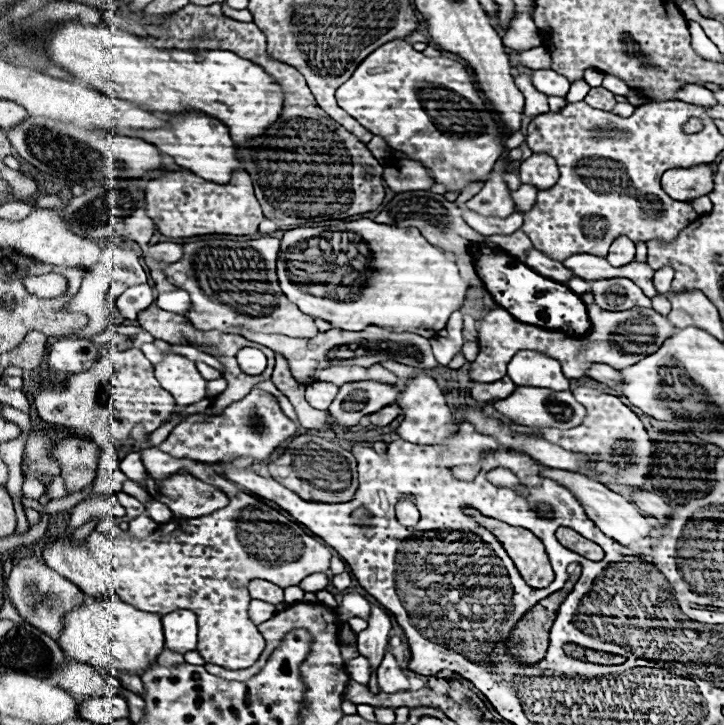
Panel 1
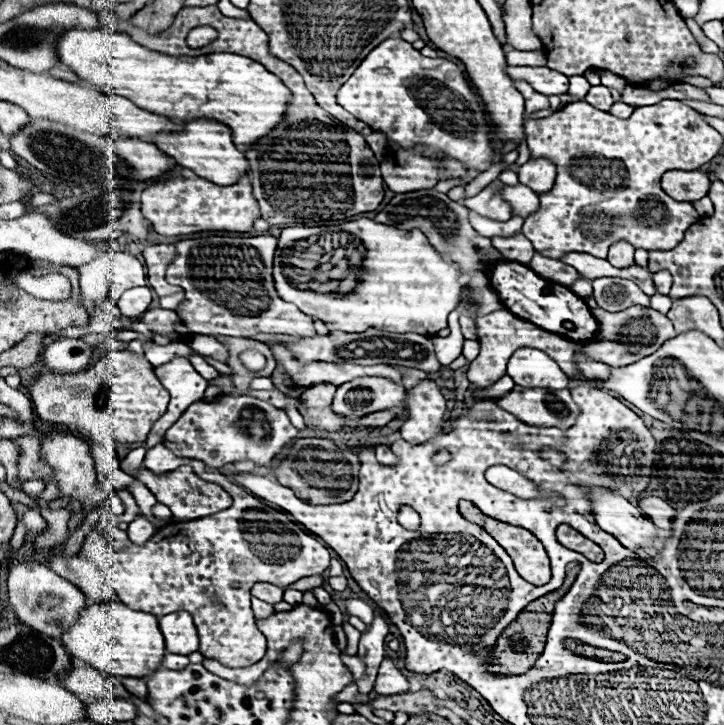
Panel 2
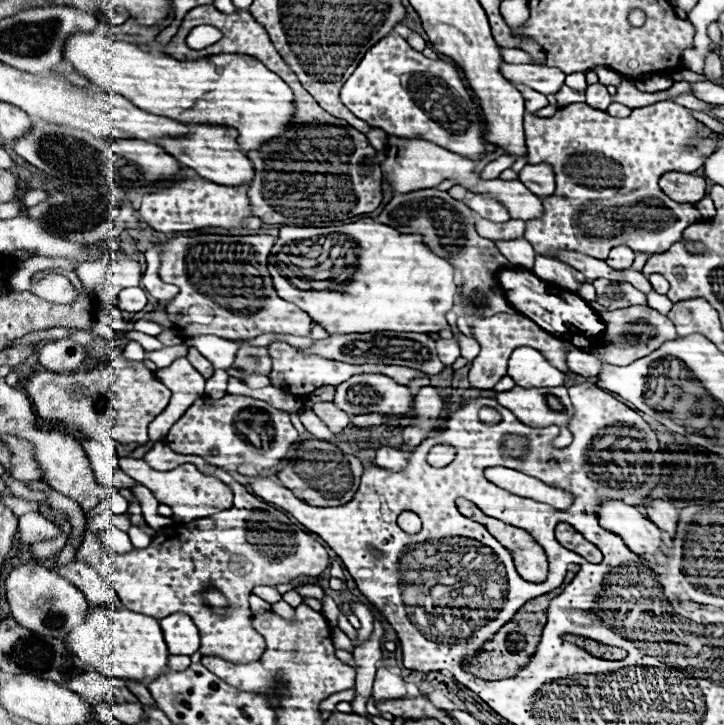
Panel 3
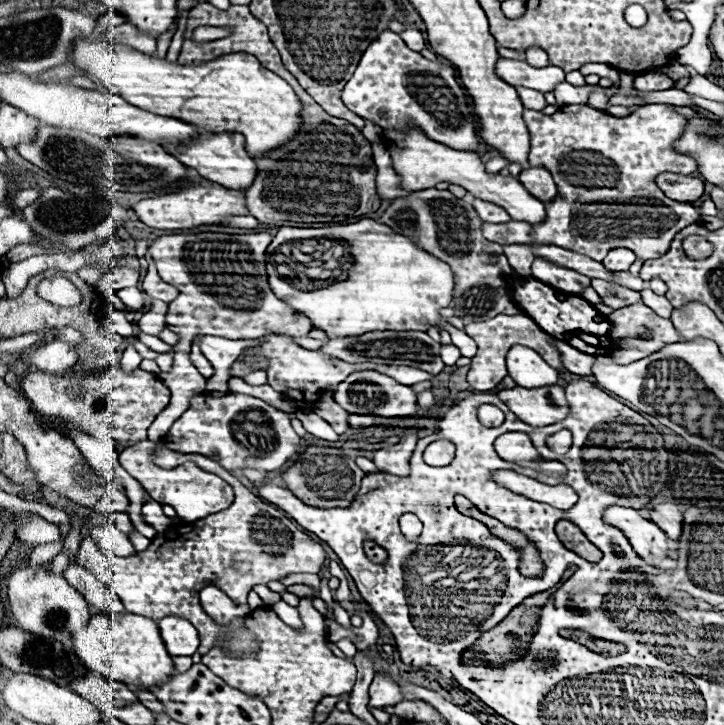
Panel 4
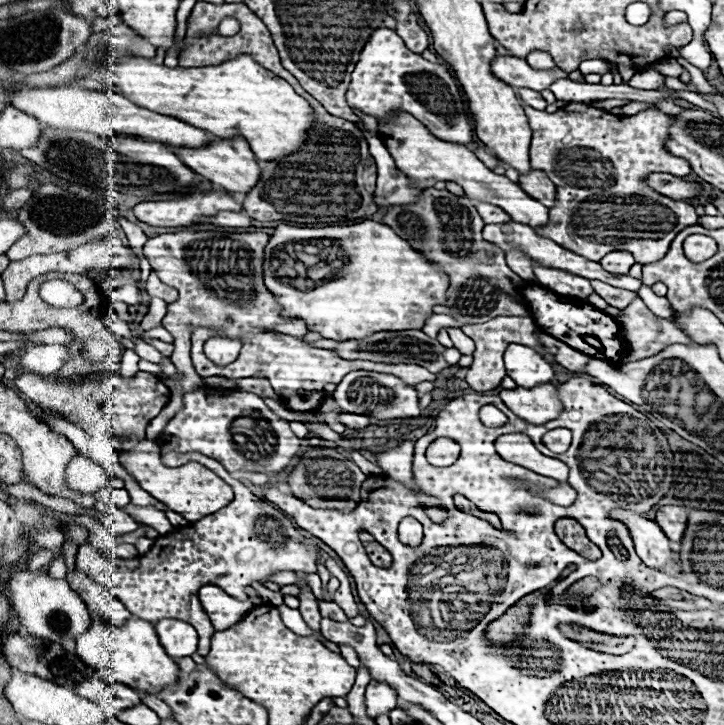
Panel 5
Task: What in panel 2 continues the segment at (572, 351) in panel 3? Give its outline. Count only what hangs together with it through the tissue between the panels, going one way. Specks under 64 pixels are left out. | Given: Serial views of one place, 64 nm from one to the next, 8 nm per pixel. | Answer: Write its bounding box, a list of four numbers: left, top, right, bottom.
[574,356,610,380]

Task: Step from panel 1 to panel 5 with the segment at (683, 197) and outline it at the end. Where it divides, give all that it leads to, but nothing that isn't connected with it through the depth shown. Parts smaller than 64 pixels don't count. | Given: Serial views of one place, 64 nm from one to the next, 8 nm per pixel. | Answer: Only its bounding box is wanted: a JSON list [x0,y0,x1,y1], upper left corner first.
[646,172,702,200]

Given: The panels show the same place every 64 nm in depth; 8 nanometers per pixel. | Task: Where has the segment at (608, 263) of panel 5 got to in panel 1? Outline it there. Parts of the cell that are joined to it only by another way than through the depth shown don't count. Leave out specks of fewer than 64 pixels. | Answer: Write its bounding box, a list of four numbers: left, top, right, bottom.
[608,236,634,266]

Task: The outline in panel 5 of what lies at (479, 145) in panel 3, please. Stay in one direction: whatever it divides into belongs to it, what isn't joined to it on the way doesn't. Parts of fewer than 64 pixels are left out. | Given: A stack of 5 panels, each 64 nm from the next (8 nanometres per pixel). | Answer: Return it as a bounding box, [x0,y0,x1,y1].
[346,28,472,144]

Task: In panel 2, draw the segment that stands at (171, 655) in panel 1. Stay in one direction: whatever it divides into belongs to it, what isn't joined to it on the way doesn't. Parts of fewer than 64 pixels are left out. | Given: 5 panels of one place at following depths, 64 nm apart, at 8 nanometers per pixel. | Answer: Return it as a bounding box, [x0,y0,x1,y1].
[162,654,190,668]

